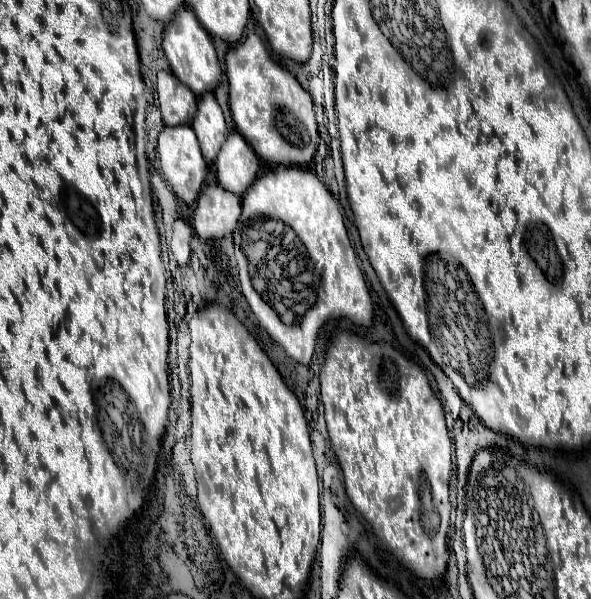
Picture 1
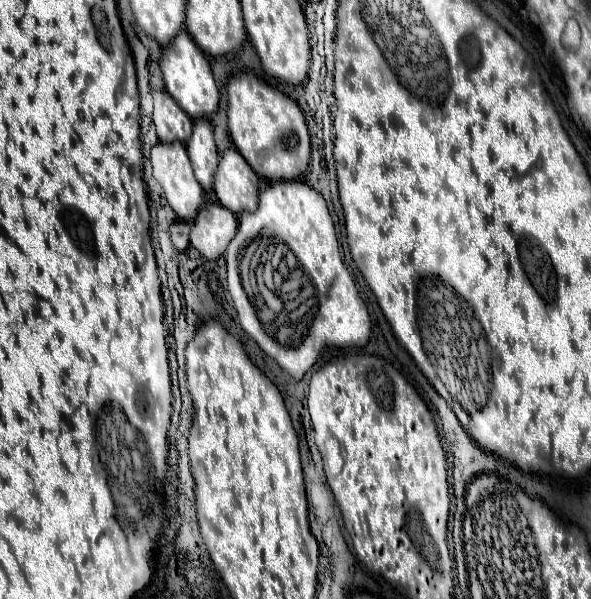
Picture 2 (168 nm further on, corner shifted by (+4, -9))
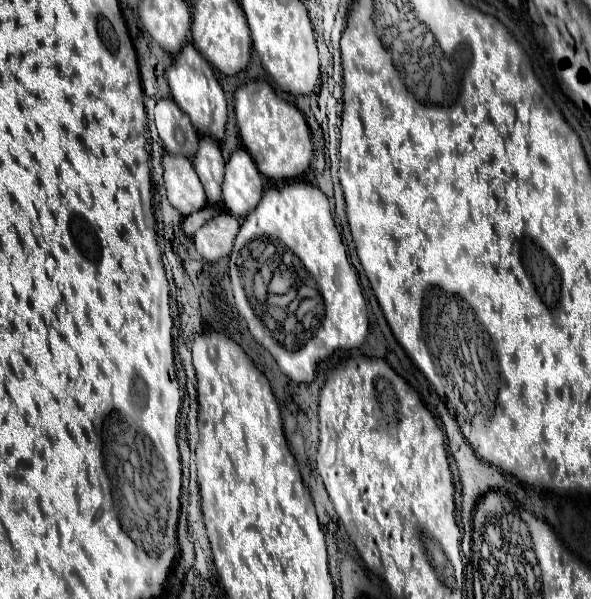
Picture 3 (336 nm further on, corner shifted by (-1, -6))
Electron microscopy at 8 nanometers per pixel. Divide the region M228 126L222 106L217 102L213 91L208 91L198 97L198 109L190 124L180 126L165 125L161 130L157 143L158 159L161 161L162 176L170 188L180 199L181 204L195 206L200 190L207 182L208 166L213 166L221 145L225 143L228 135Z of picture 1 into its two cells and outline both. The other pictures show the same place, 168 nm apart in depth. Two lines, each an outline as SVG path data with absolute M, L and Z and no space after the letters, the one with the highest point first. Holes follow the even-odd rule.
M213 91L198 97L198 109L190 126L197 135L205 160L208 165L213 166L229 133L222 106L217 102Z
M180 124L180 126L165 125L161 130L157 143L158 159L161 161L162 176L166 179L170 188L180 199L181 204L191 204L195 206L196 198L200 190L207 182L206 175L208 172L208 163L205 160L201 145L198 142L197 135L190 124Z

